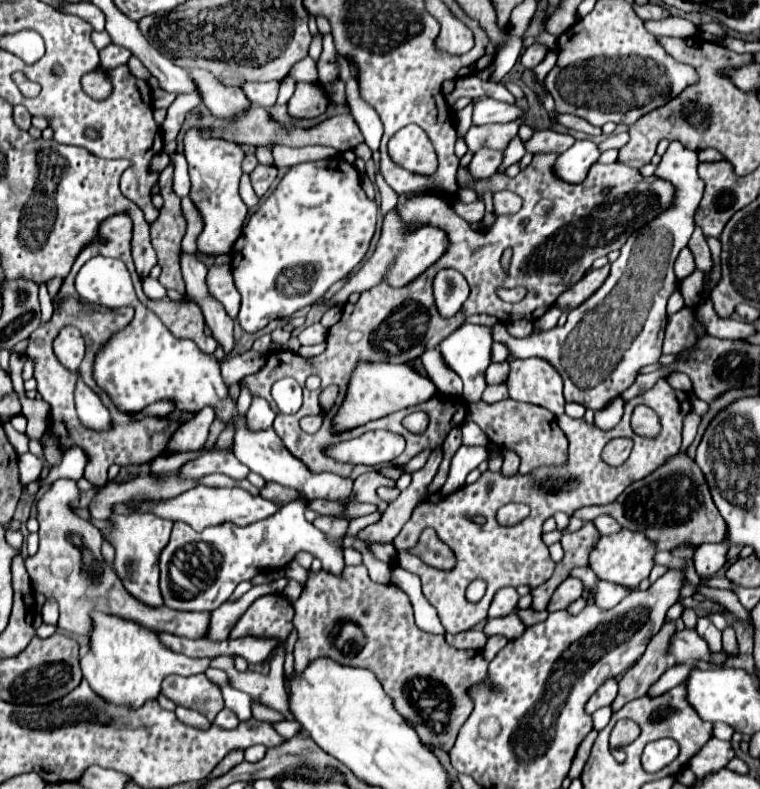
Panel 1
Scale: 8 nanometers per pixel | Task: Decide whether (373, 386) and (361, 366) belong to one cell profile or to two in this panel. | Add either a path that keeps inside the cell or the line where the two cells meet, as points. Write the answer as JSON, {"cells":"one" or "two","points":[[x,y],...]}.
{"cells":"one","points":[[372,376]]}

